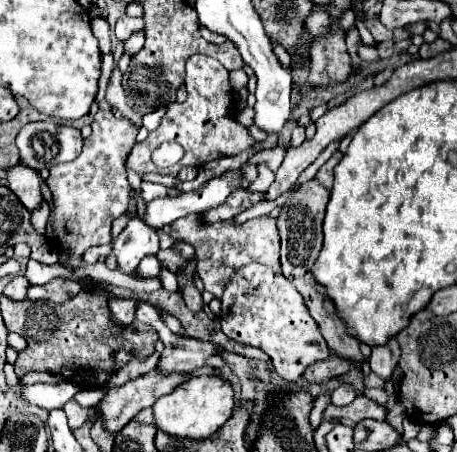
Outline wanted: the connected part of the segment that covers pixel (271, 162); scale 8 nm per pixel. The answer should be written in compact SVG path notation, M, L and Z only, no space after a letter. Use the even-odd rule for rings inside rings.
M280 146L272 149L264 149L254 154L249 160L249 164L258 165L261 163L266 164L273 172L280 167L286 150Z

